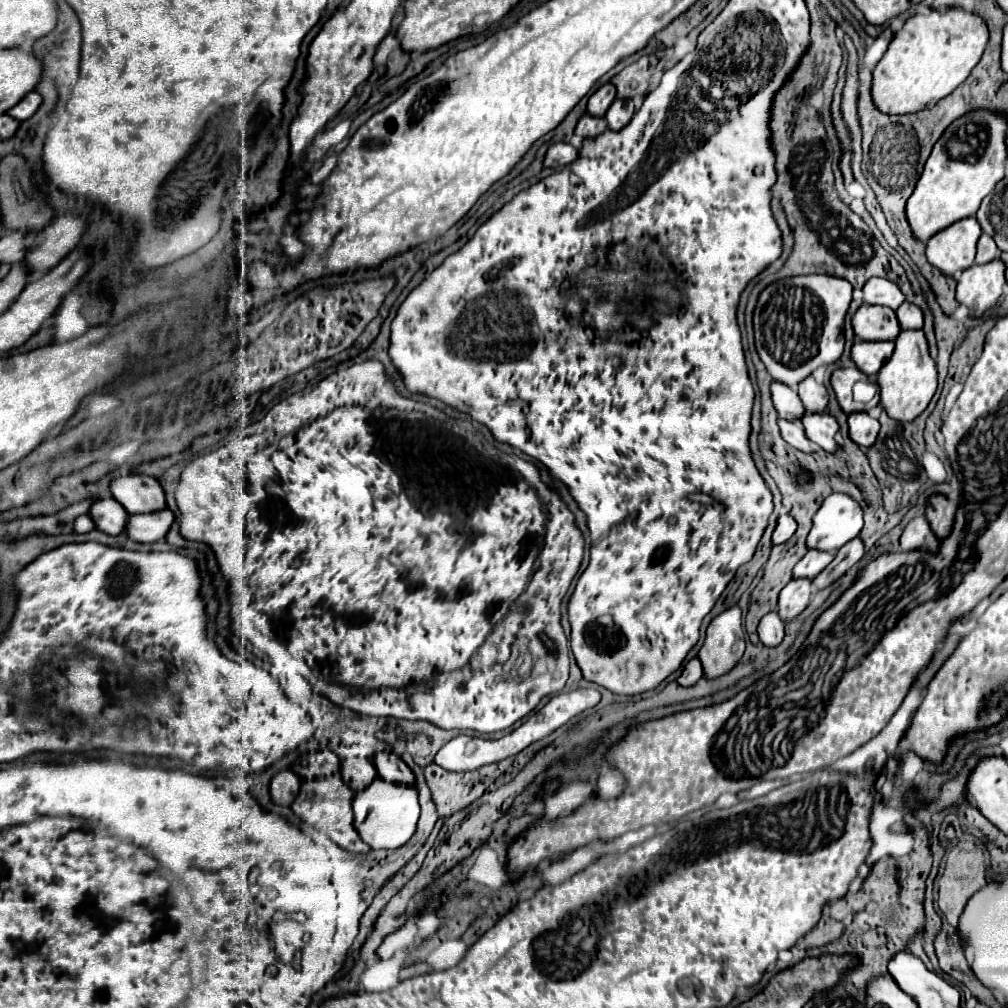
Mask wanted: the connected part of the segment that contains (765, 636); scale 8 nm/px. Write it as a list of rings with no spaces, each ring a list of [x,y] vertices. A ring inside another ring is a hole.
[[[776,611],[766,613],[760,619],[758,635],[760,635],[760,641],[764,645],[768,645],[768,647],[776,647],[782,641],[782,637],[784,637],[784,621],[780,621],[780,617],[778,617]]]

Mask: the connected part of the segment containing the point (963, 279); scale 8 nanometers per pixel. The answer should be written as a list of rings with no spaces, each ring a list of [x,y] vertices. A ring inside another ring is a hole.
[[[994,257],[984,265],[974,263],[960,275],[956,299],[968,307],[968,313],[972,317],[978,317],[996,305],[998,297],[1002,295],[1004,283],[1006,277],[1000,257]]]

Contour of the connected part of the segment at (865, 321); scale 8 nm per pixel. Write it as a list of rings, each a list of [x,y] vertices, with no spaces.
[[[862,305],[852,319],[852,327],[864,341],[894,341],[902,331],[896,313],[878,305]]]

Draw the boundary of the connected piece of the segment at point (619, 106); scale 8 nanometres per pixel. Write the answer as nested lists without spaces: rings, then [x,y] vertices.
[[[616,99],[606,113],[606,121],[610,129],[622,129],[634,115],[634,101],[632,99]]]

